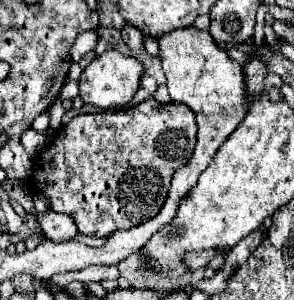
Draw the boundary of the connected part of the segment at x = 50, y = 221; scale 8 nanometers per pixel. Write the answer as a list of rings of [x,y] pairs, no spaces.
[[[49,210],[43,216],[37,214],[37,218],[39,218],[39,224],[41,224],[45,236],[49,240],[53,240],[53,242],[69,242],[79,234],[77,224],[69,214],[61,214],[61,212]]]

